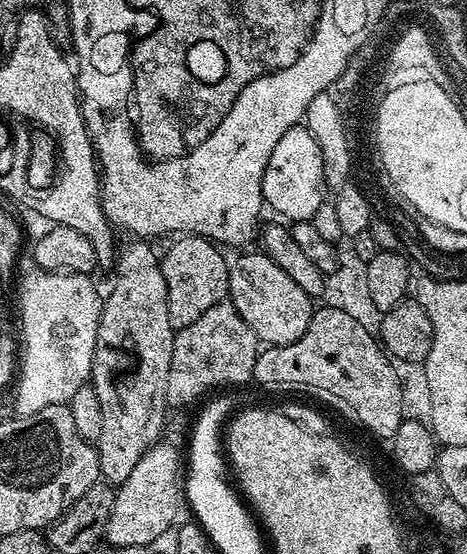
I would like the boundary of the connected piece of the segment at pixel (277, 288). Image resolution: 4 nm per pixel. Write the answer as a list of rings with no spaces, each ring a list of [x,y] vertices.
[[[262,253],[256,255],[243,255],[231,267],[231,272],[226,272],[225,287],[231,290],[229,302],[236,314],[251,327],[256,340],[267,345],[291,343],[309,325],[313,314],[312,296],[306,295],[272,259]]]

